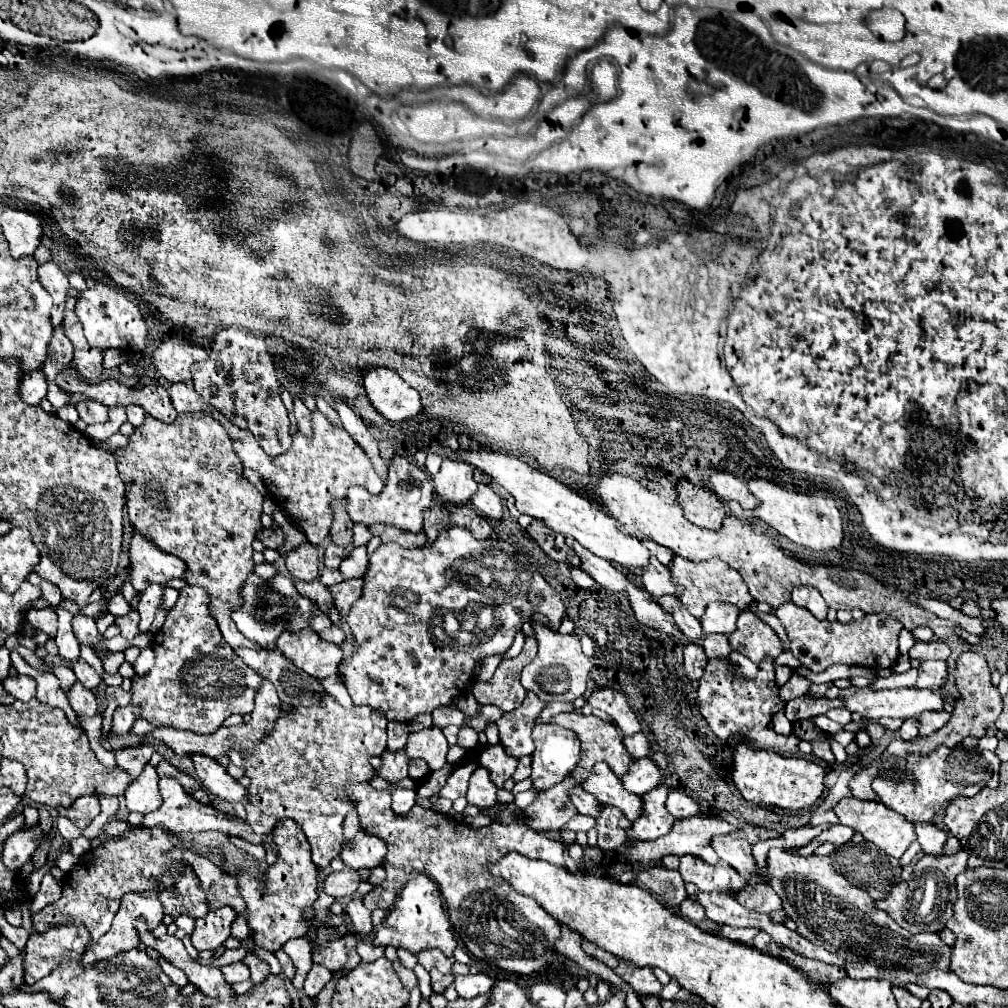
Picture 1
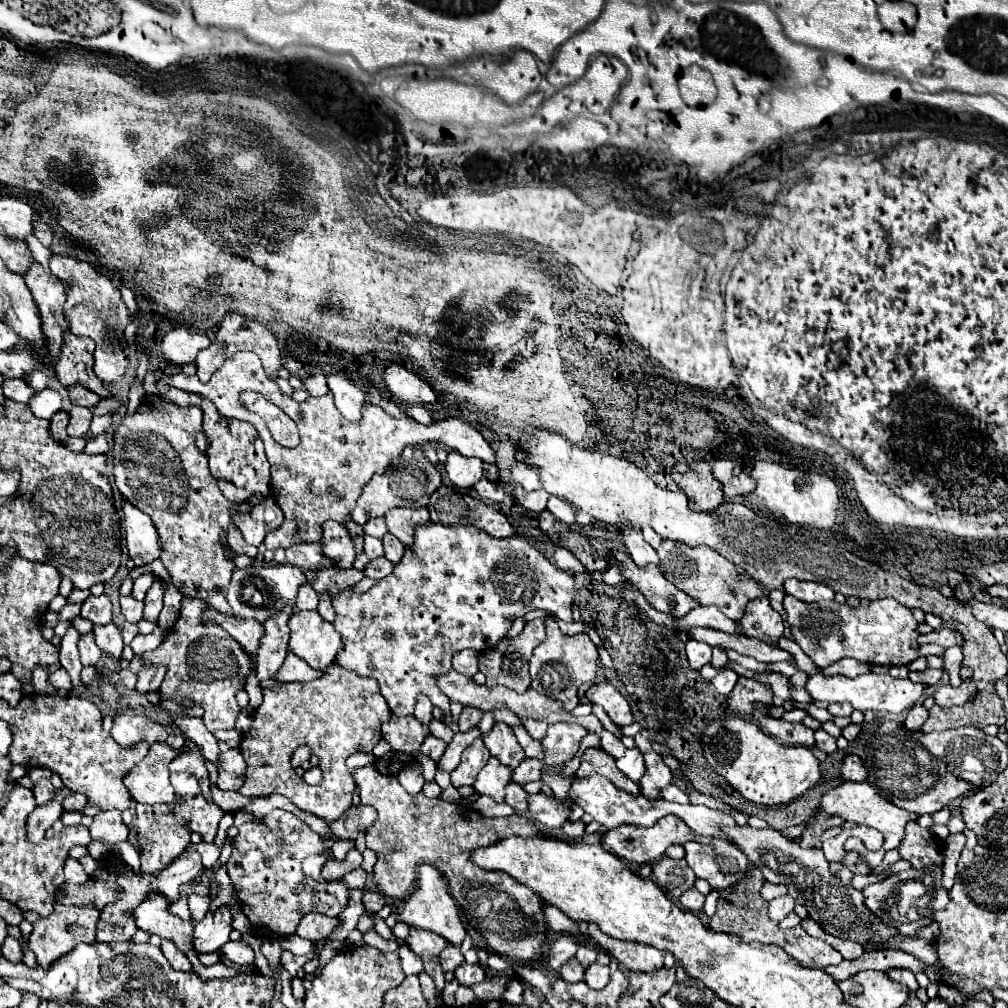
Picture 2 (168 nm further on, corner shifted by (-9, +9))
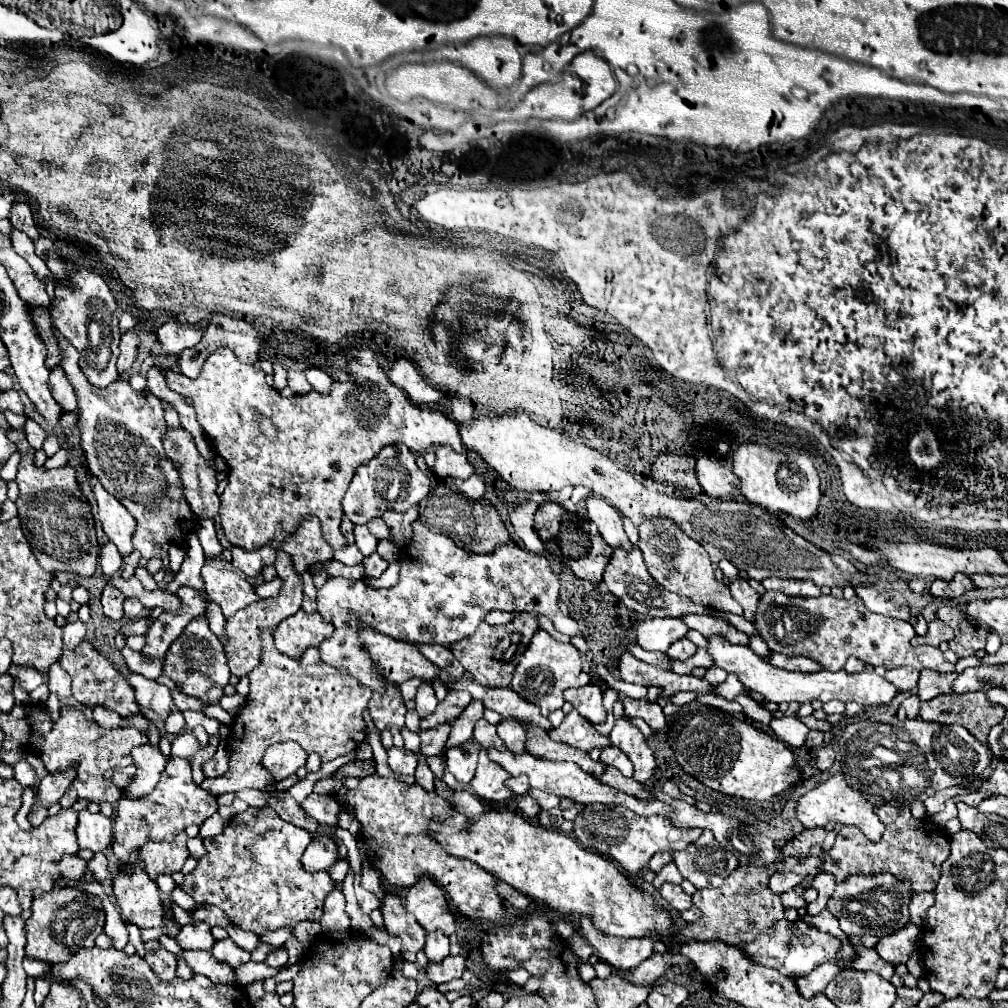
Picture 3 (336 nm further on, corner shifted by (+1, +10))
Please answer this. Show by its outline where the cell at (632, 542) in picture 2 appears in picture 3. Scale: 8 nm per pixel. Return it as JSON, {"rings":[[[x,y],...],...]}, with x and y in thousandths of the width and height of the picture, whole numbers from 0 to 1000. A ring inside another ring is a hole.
{"rings":[[[583,493],[581,495],[581,509],[583,509],[583,515],[587,519],[591,519],[597,535],[607,545],[611,545],[611,541],[619,541],[619,545],[627,545],[627,541],[617,525],[617,513],[609,503],[605,503],[595,493]]]}

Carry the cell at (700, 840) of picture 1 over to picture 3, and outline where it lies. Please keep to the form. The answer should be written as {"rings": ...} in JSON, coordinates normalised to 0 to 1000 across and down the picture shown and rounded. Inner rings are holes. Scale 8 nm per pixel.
{"rings":[[[587,797],[579,801],[567,816],[569,816],[569,830],[571,834],[577,836],[579,842],[593,844],[595,848],[611,854],[625,868],[639,862],[649,846],[679,844],[696,826],[696,822],[673,822],[661,811],[655,809],[637,811],[619,801],[599,799],[599,797]]]}

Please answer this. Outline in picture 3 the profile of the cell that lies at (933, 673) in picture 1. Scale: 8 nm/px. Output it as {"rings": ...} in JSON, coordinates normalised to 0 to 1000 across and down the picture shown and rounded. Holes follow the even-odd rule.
{"rings":[[[889,662],[889,664],[883,664],[879,666],[879,674],[893,686],[893,688],[901,688],[909,682],[911,678],[911,670],[913,666],[909,664],[901,664],[901,662]]]}

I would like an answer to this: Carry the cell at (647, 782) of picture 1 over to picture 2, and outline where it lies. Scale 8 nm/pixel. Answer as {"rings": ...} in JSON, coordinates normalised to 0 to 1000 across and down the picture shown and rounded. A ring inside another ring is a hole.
{"rings":[[[633,742],[621,744],[621,748],[611,754],[611,760],[613,760],[613,764],[619,766],[627,776],[633,776],[633,774],[641,768],[639,752],[637,752],[637,748],[635,748]]]}

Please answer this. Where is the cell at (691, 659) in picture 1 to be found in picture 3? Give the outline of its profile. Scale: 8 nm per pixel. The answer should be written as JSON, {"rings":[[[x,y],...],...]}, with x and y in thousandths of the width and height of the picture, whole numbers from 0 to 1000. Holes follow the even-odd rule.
{"rings":[[[681,632],[669,636],[663,644],[663,652],[667,652],[667,654],[683,654],[688,648],[690,648],[690,640],[687,636],[683,636]]]}

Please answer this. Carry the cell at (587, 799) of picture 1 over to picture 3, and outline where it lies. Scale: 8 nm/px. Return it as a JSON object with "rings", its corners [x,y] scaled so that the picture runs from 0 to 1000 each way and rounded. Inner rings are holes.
{"rings":[[[565,705],[560,711],[558,719],[554,723],[544,725],[544,729],[550,735],[558,735],[562,739],[567,739],[579,745],[585,745],[589,741],[605,741],[605,733],[601,729],[595,729],[589,723],[589,719],[583,713],[575,711],[575,707],[571,705]]]}

